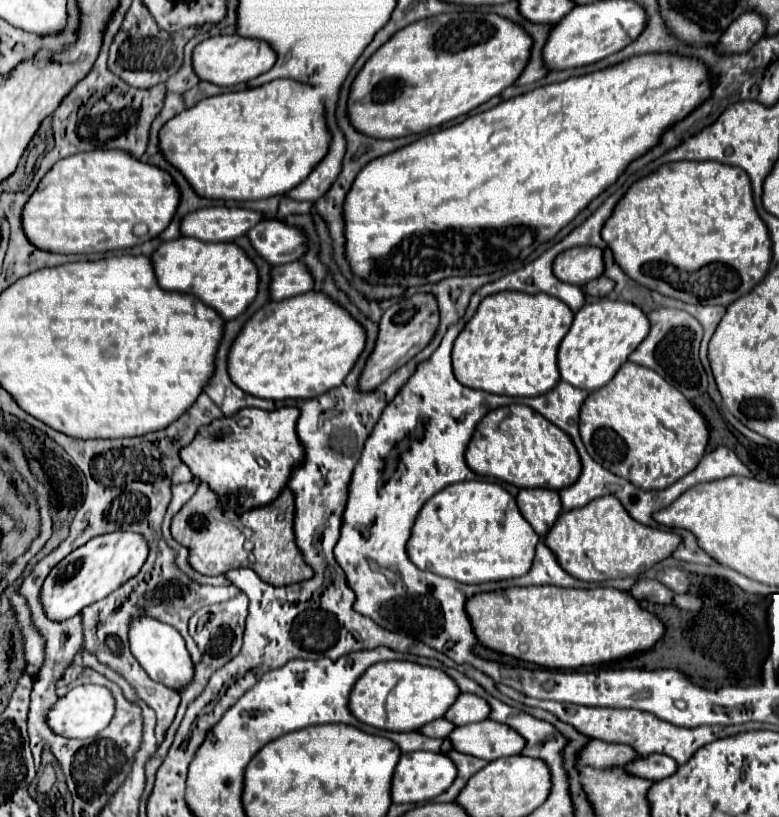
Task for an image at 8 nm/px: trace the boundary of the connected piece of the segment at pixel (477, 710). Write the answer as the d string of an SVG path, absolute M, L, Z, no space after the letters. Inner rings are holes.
M460 694L456 698L456 702L450 706L450 710L444 714L444 718L448 722L454 722L454 720L460 720L460 722L454 722L456 726L466 726L466 722L462 720L484 720L488 716L488 704L486 700L474 696L474 694Z

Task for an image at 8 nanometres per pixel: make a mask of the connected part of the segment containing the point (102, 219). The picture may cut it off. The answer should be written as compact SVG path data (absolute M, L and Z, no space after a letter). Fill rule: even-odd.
M92 150L56 162L40 180L22 210L26 238L42 250L56 254L96 254L132 248L156 238L172 220L180 192L168 172L142 164L122 150ZM146 224L148 232L136 236L132 228Z

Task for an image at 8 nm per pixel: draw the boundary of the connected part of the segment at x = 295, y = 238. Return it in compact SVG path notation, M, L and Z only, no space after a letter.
M262 220L246 236L258 256L272 266L294 262L306 252L306 238L280 220Z

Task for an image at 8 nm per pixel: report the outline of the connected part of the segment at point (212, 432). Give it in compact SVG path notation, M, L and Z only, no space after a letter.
M244 408L234 416L224 416L202 426L192 444L180 450L180 460L190 468L194 478L206 482L218 496L234 488L240 490L238 504L242 510L264 506L276 500L288 482L290 470L304 458L304 448L296 436L298 416L300 412L296 408L272 412Z

